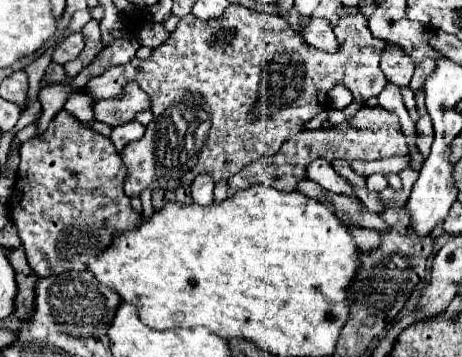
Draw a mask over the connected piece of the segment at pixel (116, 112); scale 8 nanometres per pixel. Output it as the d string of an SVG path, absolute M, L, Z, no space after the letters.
M136 82L124 84L122 96L118 98L94 102L96 120L106 122L110 126L120 126L122 122L130 122L138 112L144 110L150 110L150 96Z

